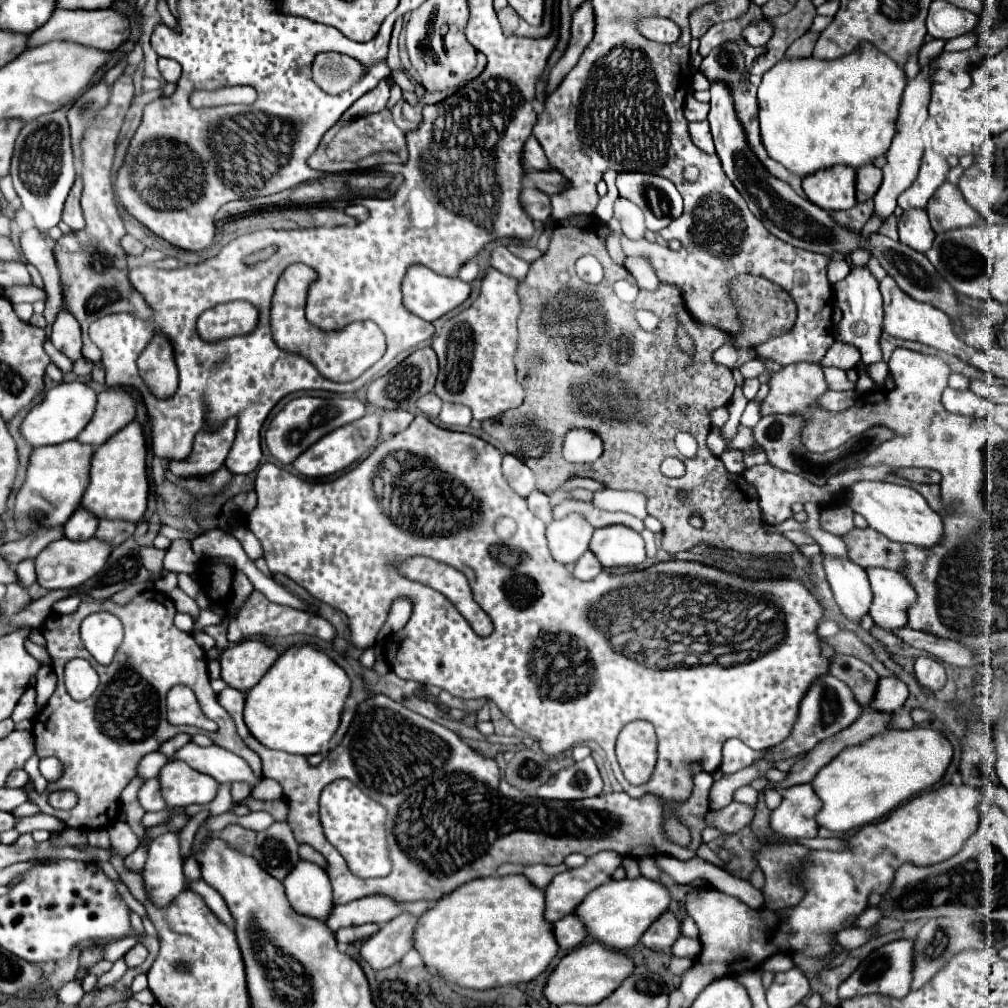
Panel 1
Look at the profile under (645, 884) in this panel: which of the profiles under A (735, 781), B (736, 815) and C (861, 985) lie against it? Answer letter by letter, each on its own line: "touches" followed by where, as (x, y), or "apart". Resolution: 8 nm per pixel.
A: apart
B: apart
C: apart

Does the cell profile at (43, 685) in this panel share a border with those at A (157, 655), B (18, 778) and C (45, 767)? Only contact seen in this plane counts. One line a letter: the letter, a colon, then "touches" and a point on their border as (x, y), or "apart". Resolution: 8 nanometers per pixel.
A: touches (54, 690)
B: apart
C: apart

